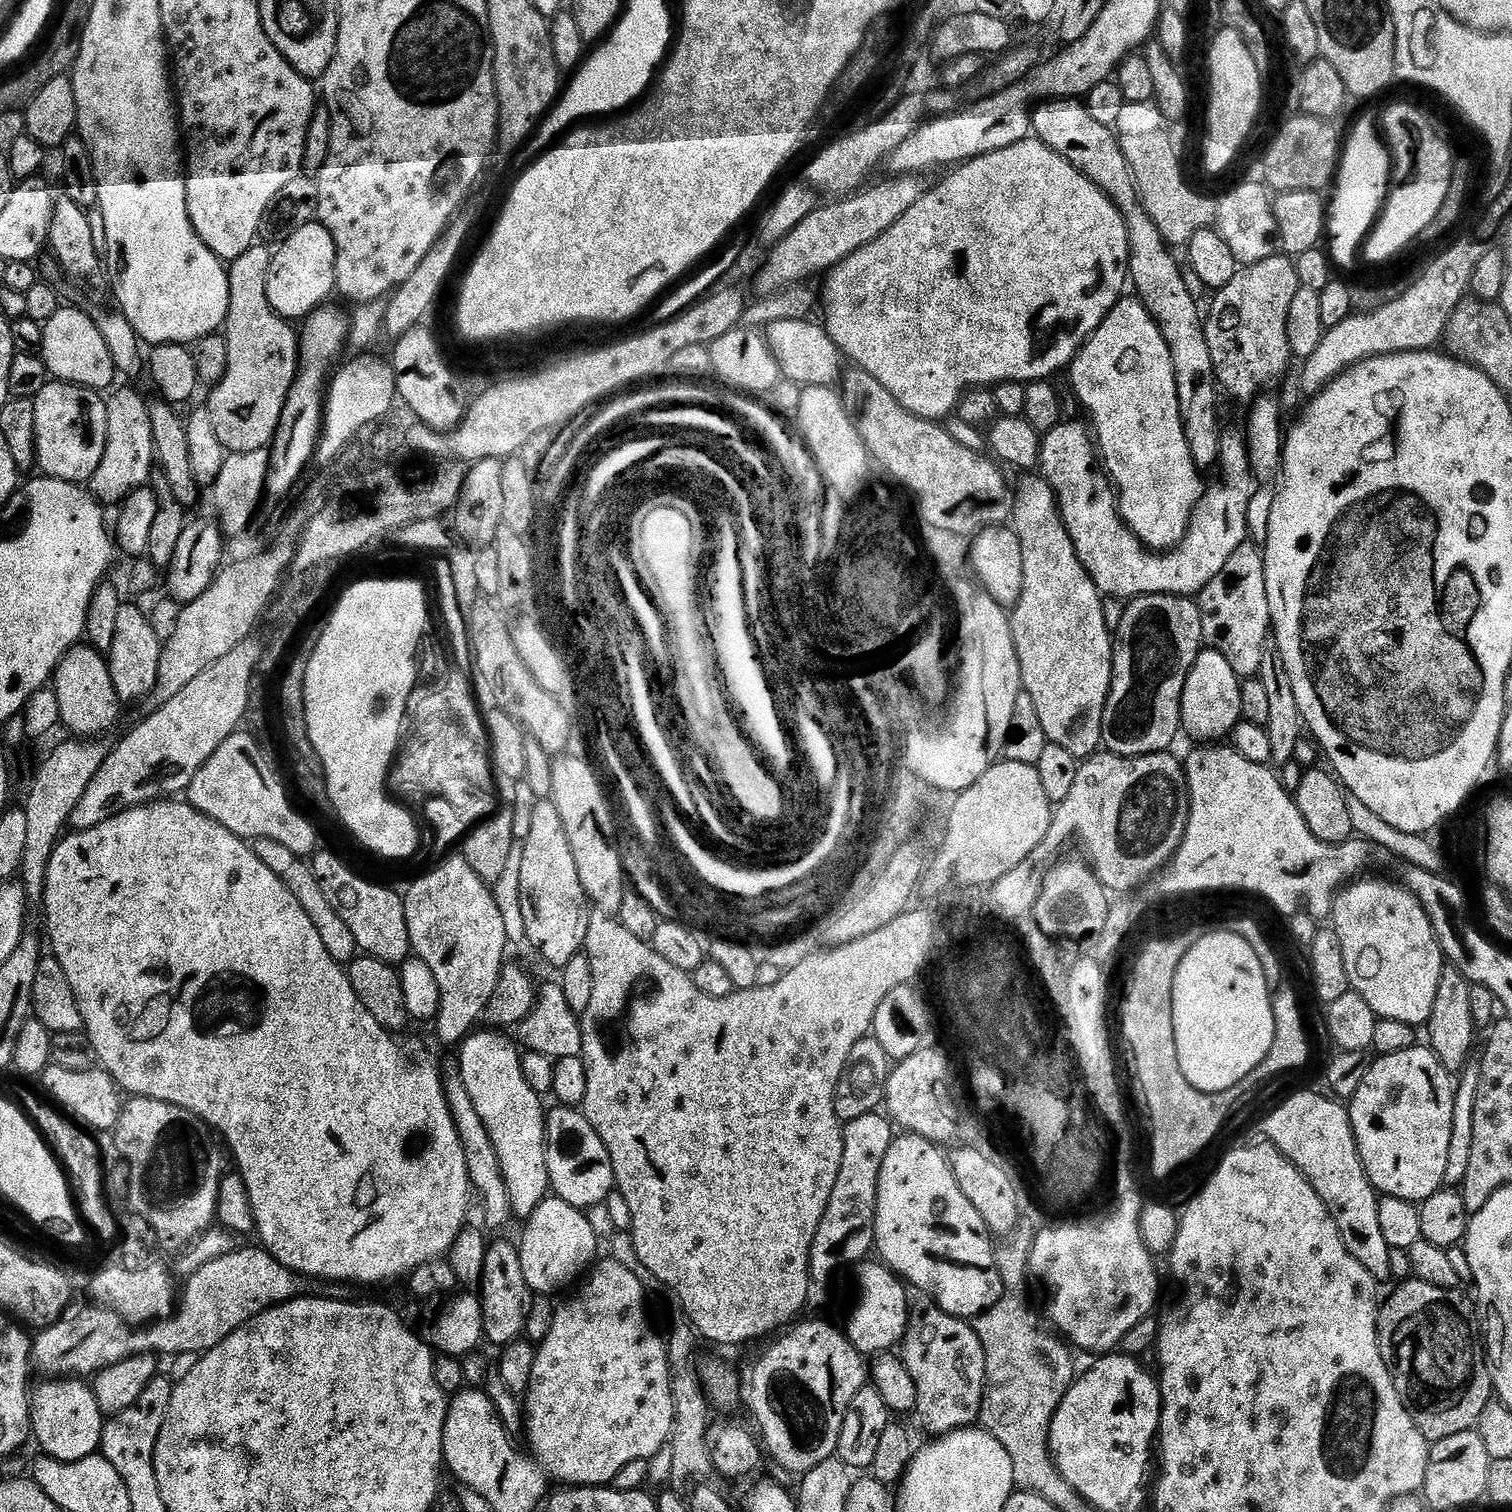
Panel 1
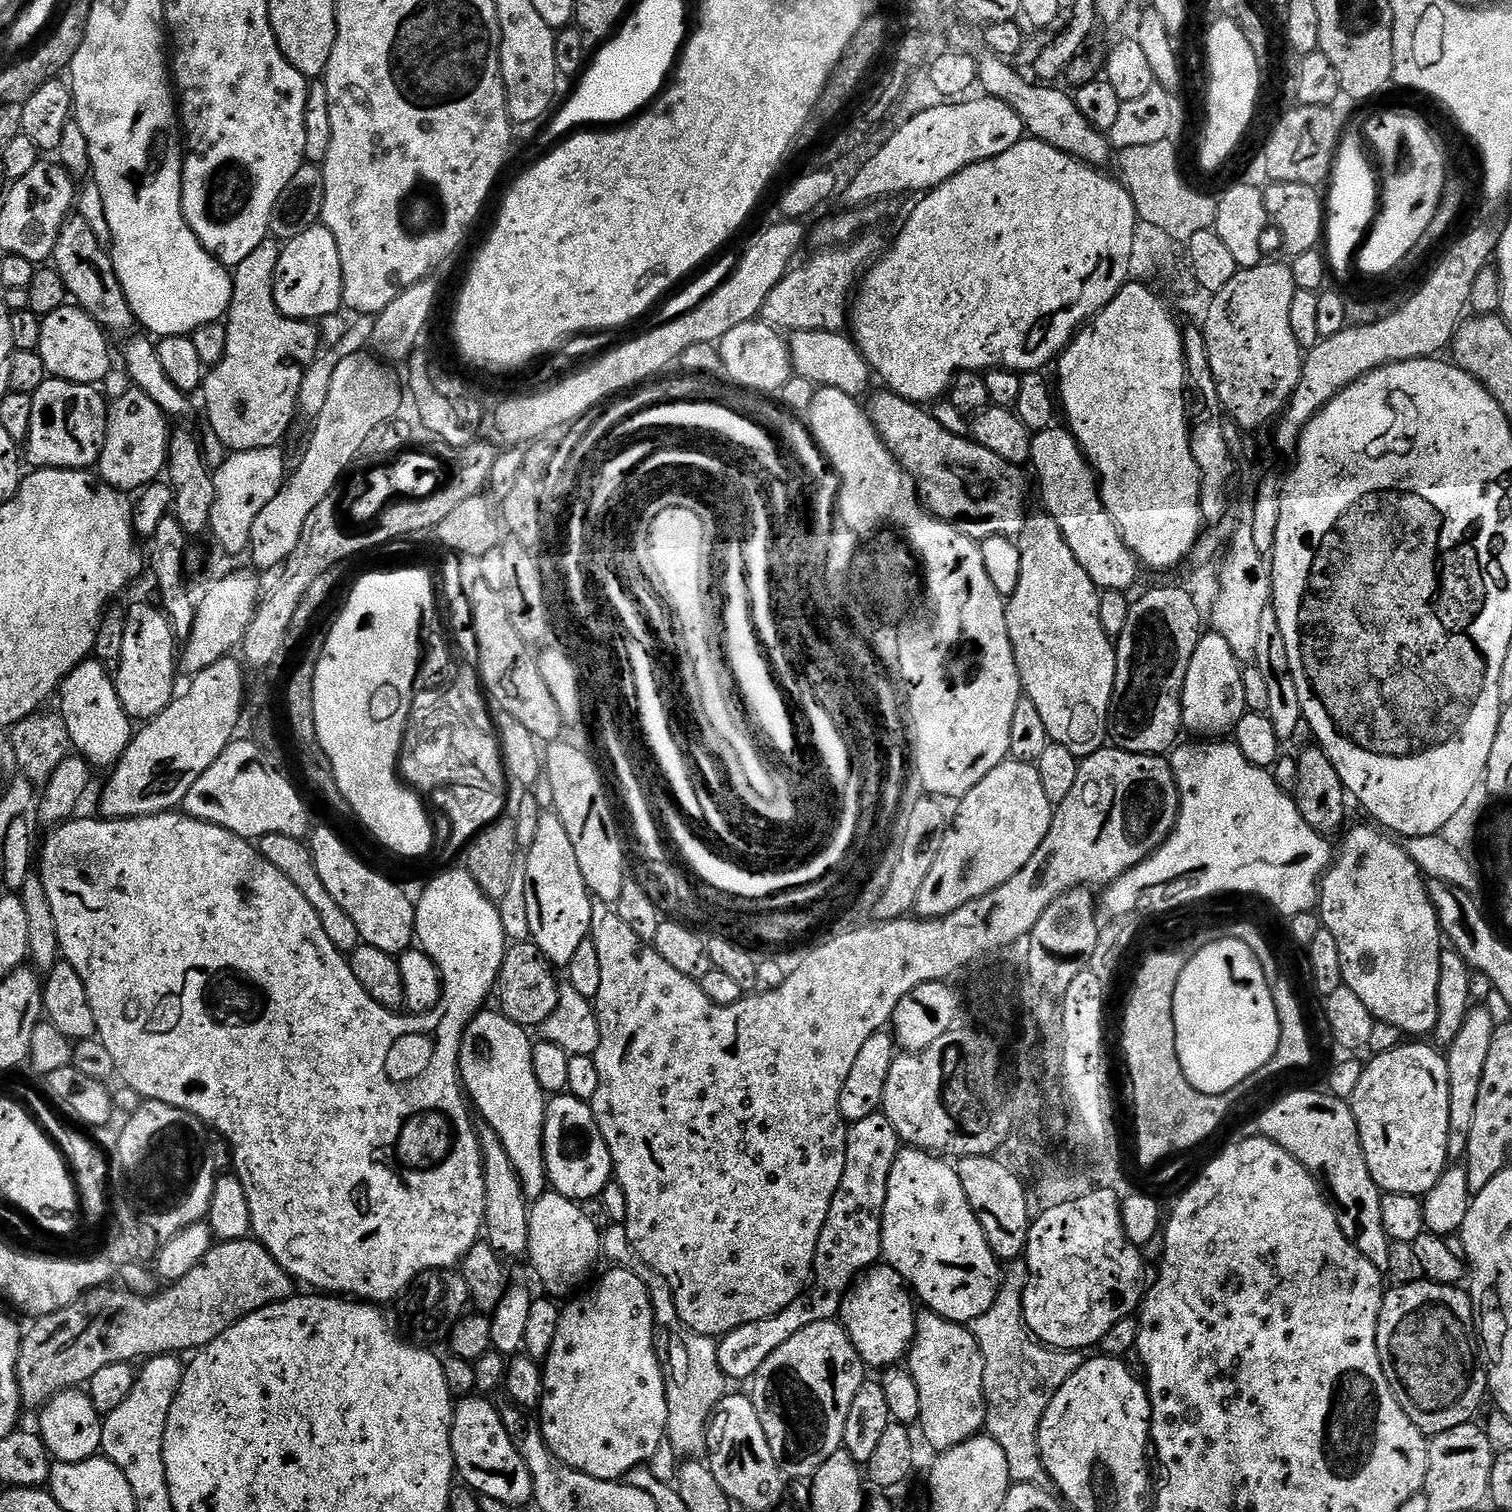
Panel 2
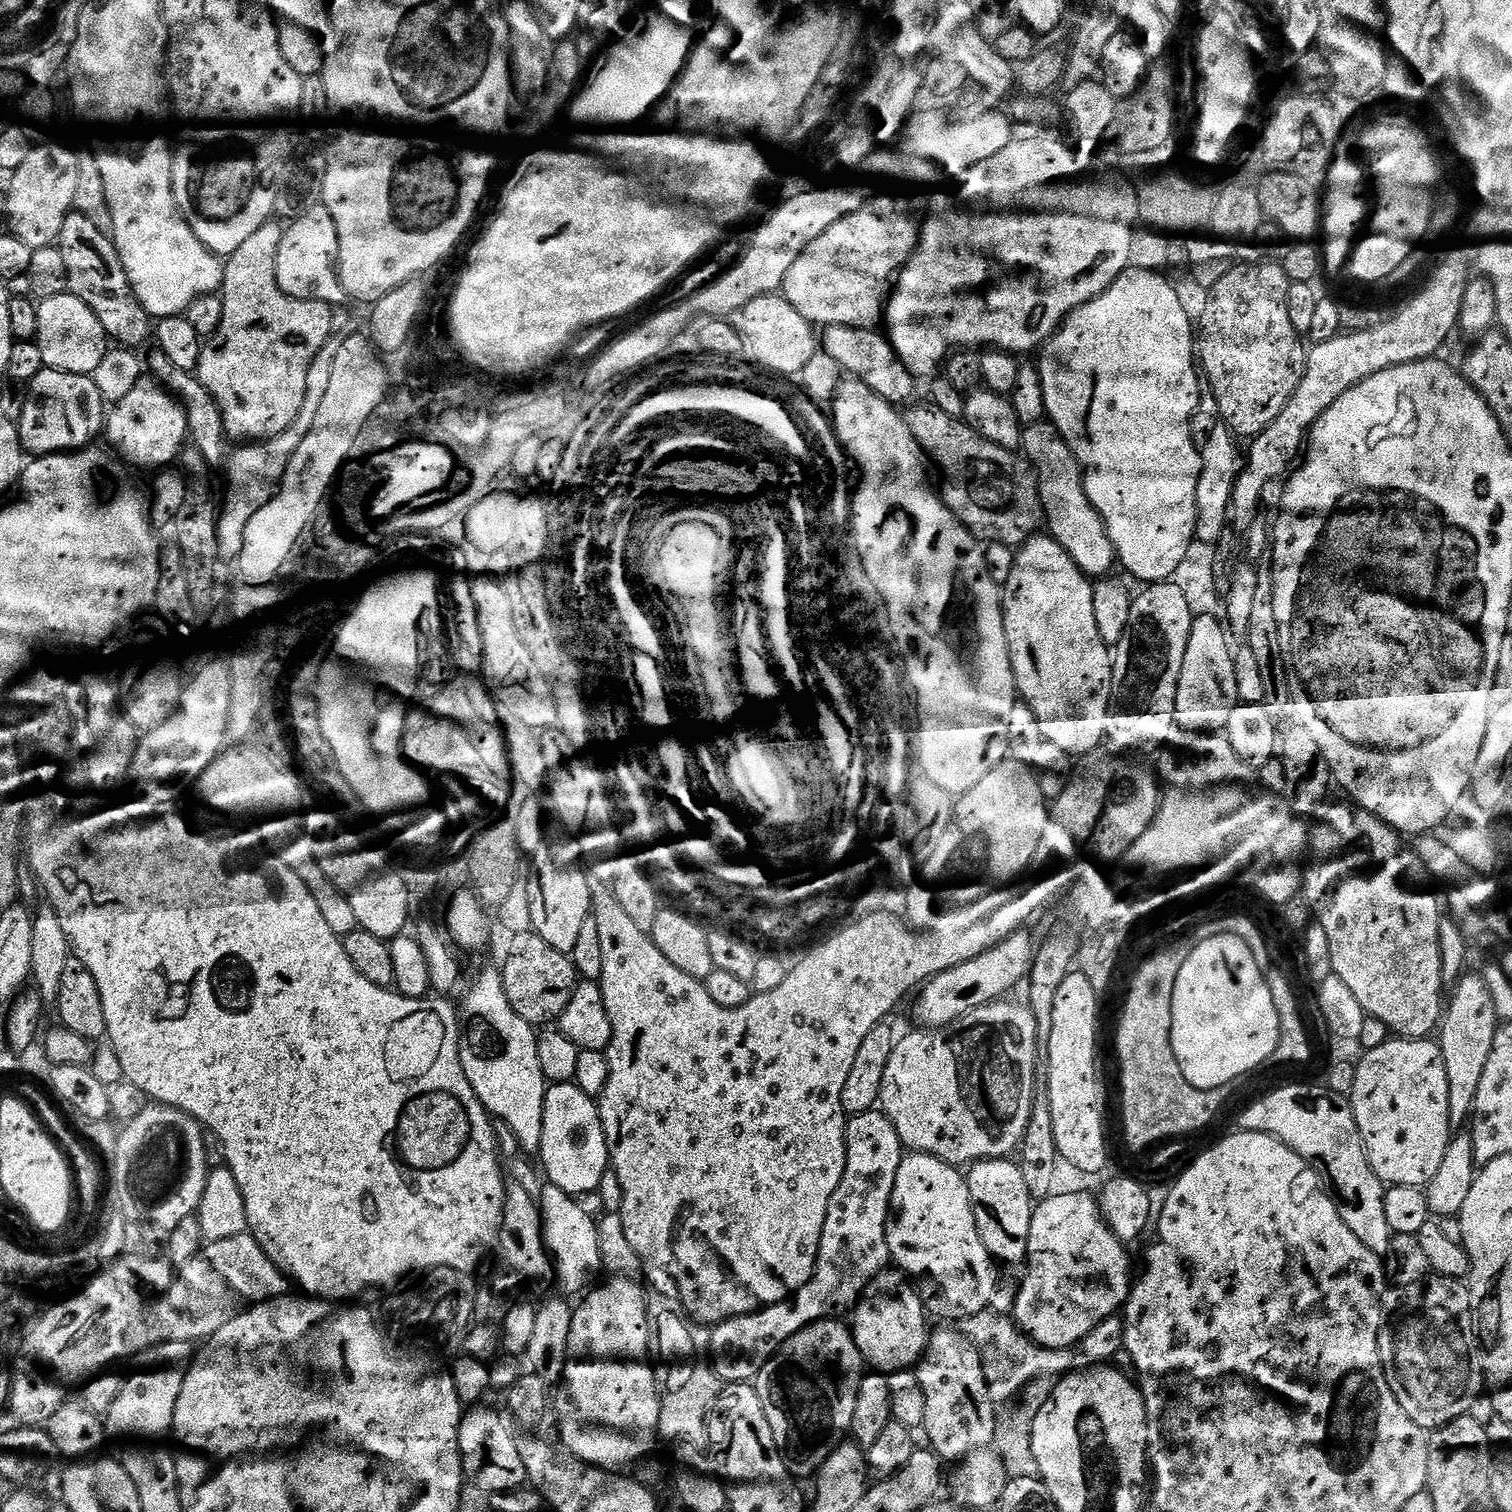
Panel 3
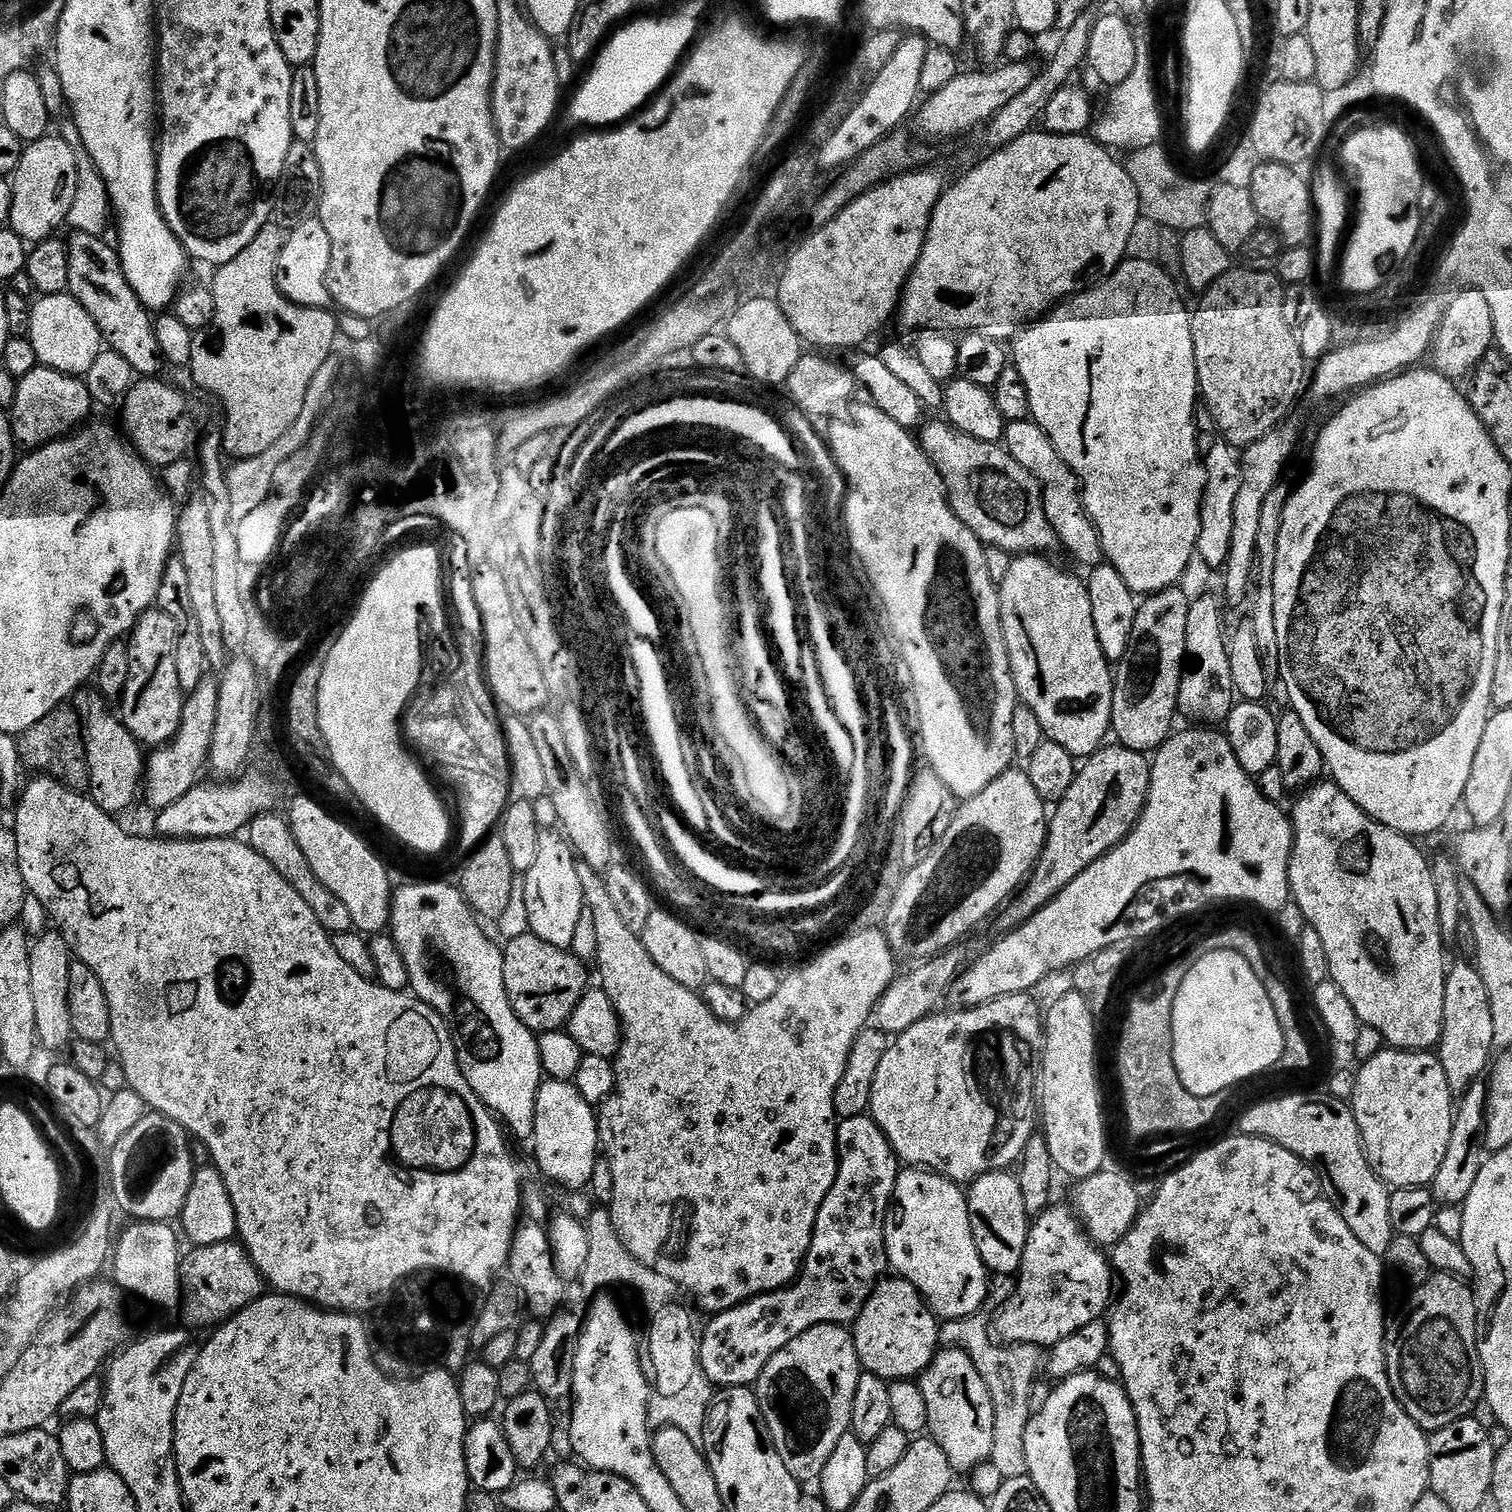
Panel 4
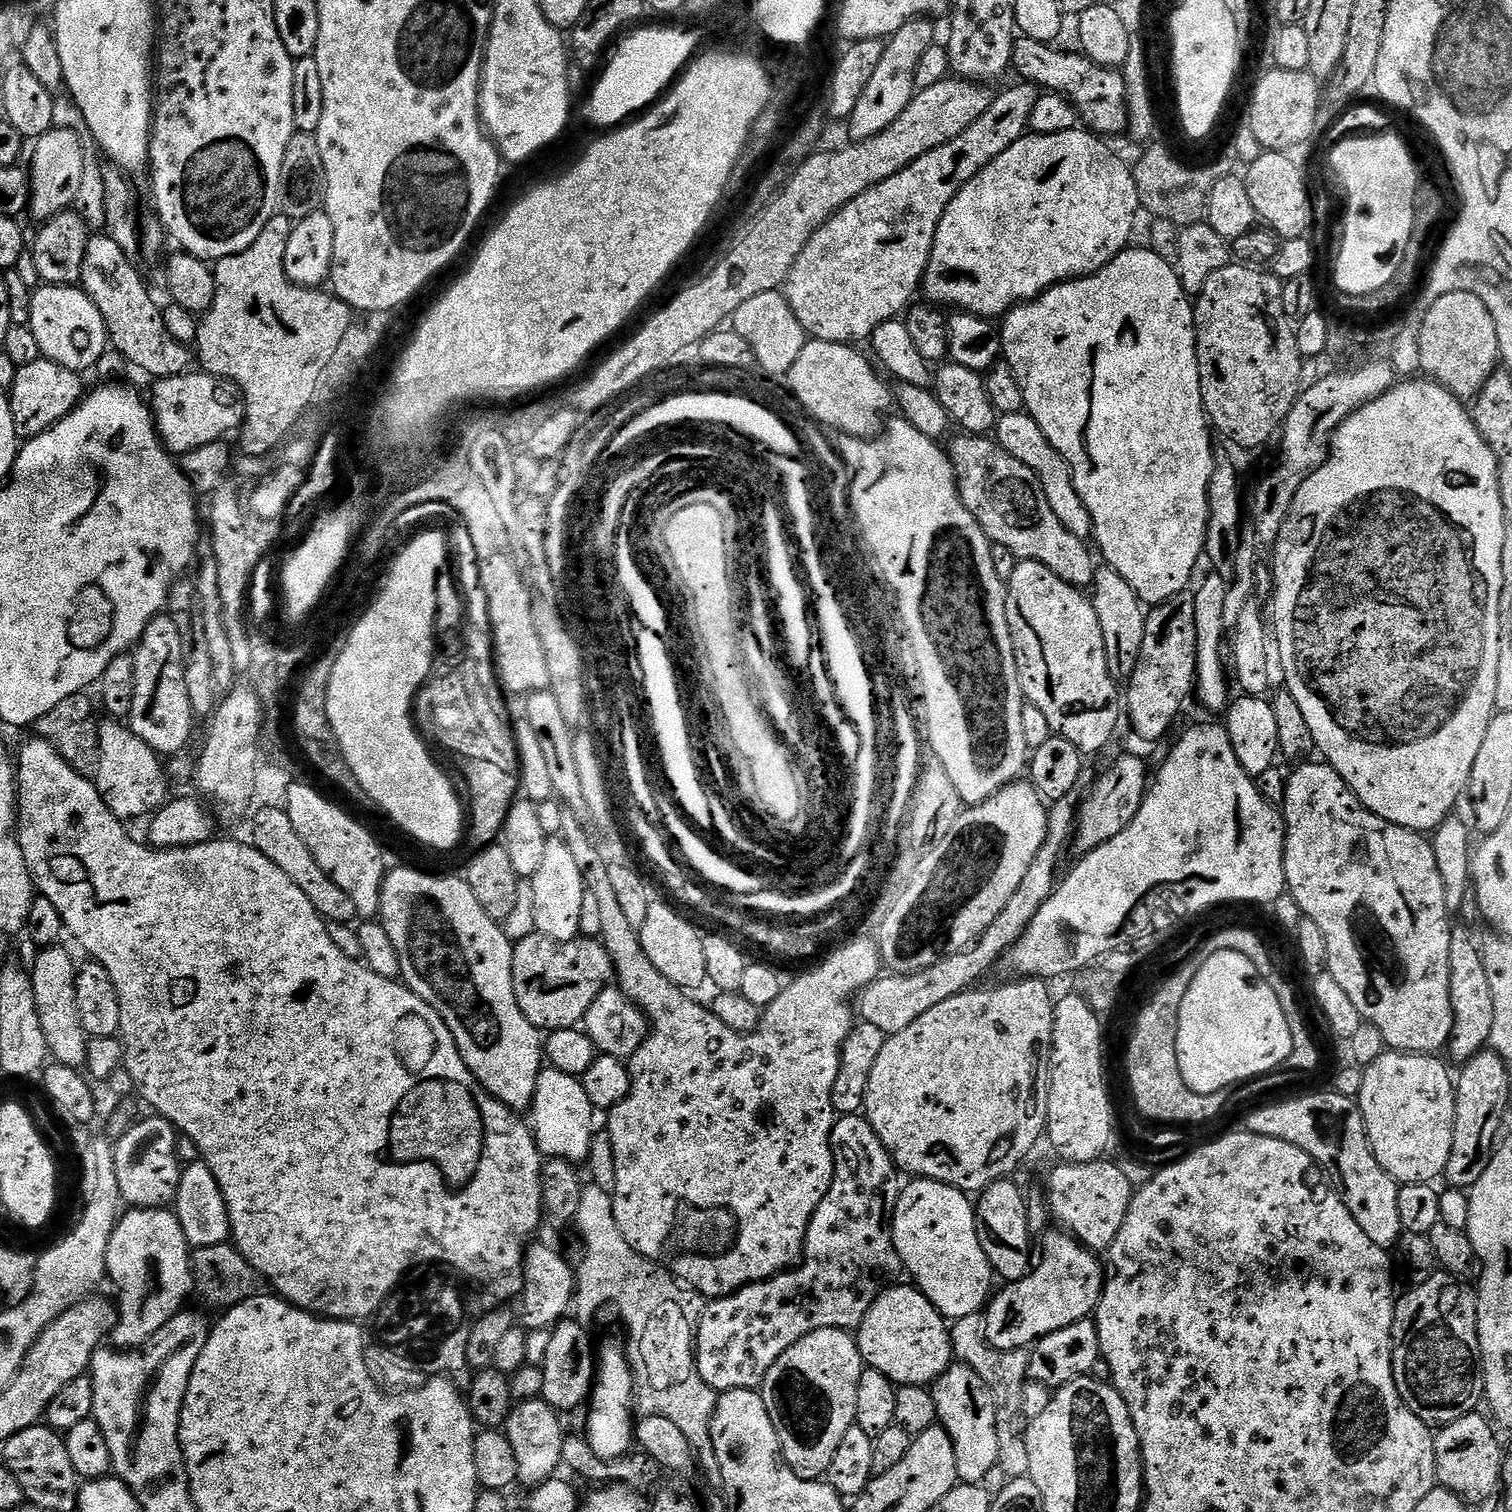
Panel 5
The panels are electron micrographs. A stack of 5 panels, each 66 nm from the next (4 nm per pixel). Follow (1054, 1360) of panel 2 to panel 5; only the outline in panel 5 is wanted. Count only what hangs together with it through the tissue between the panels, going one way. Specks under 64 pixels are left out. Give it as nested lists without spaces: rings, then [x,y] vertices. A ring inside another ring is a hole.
[[[981,1313],[967,1315],[955,1321],[950,1328],[953,1355],[968,1364],[978,1374],[995,1398],[996,1433],[998,1434],[999,1462],[997,1467],[1006,1470],[1010,1478],[1024,1478],[1030,1470],[1030,1454],[1026,1451],[1023,1435],[1016,1432],[1016,1419],[1024,1404],[1024,1382],[1028,1380],[1030,1352],[1028,1348],[997,1350],[990,1347],[984,1337],[984,1317]]]

